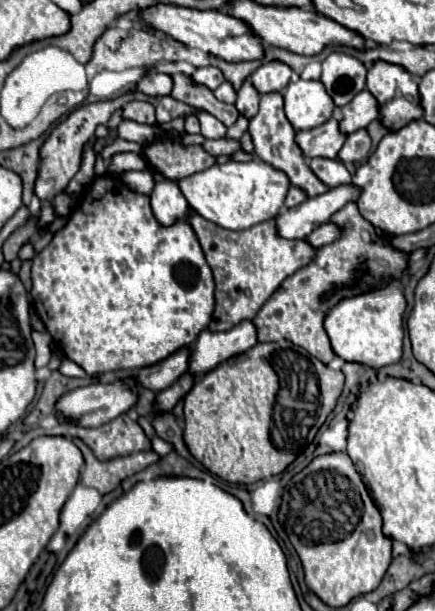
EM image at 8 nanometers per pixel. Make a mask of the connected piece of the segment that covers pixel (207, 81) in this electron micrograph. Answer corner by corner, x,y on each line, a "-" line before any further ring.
200,67
200,69
196,69
194,75
192,75
192,83
204,85
204,87
208,87
210,91
214,91
218,85
224,83
224,75
222,75
220,69
216,69
216,67

